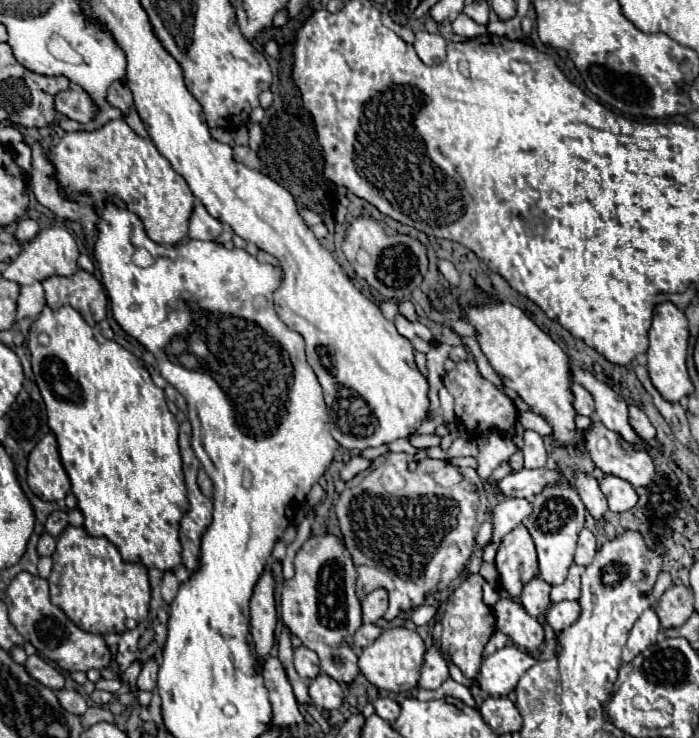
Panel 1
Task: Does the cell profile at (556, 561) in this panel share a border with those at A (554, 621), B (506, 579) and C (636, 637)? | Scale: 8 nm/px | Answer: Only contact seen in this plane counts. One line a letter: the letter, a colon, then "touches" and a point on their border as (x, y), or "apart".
A: apart
B: touches (534, 546)
C: apart

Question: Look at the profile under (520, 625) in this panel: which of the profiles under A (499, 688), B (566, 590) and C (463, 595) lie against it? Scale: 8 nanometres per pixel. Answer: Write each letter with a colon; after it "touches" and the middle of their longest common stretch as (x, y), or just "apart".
A: touches (521, 648)
B: apart
C: touches (494, 618)

